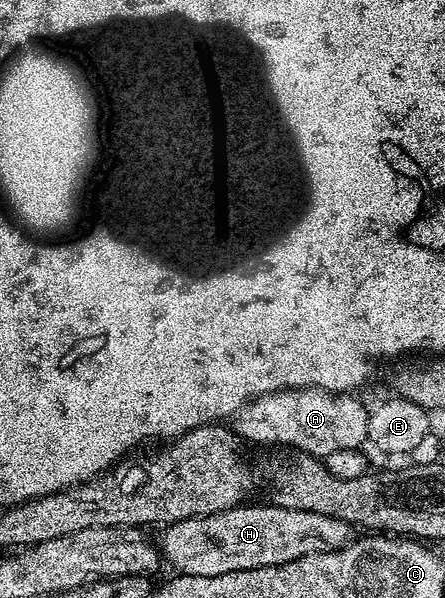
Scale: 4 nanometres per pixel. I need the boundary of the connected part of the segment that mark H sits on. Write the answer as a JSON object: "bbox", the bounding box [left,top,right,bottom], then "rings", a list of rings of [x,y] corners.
{"bbox":[157,502,353,577],"rings":[[[270,502],[264,504],[244,503],[217,514],[185,518],[176,524],[166,525],[157,539],[162,557],[173,564],[174,571],[191,577],[220,577],[237,570],[259,569],[265,566],[284,565],[313,553],[342,551],[353,539],[352,525],[325,514],[313,514],[309,510],[289,510]]]}

